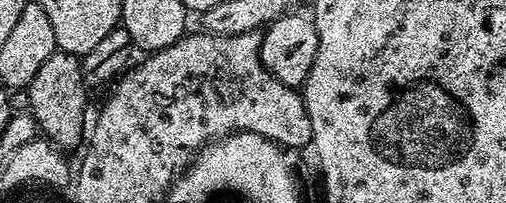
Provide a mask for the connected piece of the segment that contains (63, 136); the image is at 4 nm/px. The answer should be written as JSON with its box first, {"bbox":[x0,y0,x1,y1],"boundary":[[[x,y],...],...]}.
{"bbox":[26,51,90,151],"boundary":[[[59,51],[52,53],[50,59],[42,63],[38,75],[34,75],[34,79],[28,84],[26,90],[29,105],[27,108],[32,118],[35,119],[39,132],[53,145],[64,151],[74,148],[80,140],[83,142],[86,137],[84,108],[88,105],[90,93],[84,83],[80,62],[81,58],[75,57],[73,53]]]}

